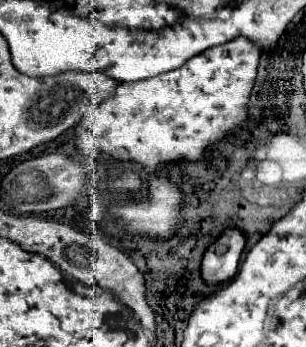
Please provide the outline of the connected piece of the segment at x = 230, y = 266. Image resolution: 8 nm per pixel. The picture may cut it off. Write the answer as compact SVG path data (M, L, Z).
M236 228L226 230L204 254L202 260L202 280L208 286L216 286L222 282L228 282L236 270L238 260L244 248L244 234Z

